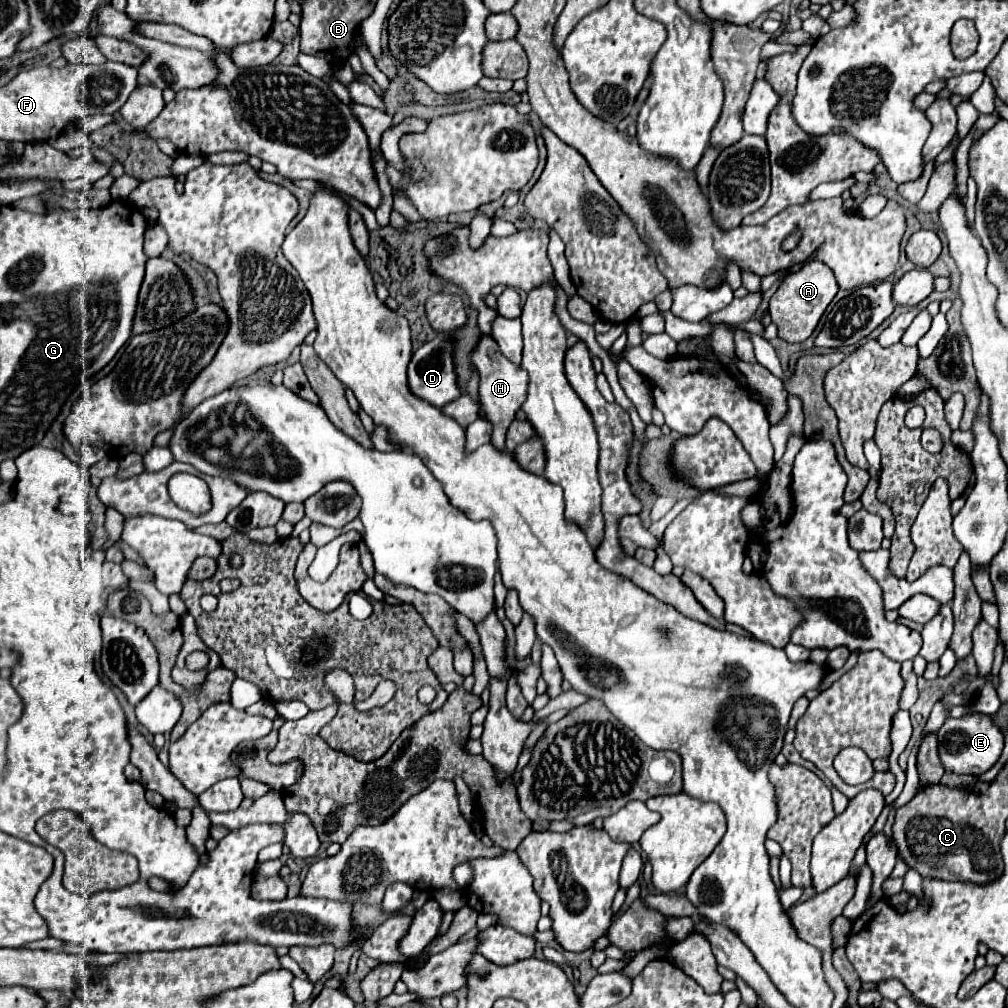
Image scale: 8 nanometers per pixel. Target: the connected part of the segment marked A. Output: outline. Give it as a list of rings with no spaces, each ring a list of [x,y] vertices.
[[[808,261],[798,271],[792,271],[782,279],[776,293],[770,297],[770,317],[778,325],[778,337],[788,343],[802,343],[806,341],[812,331],[816,329],[822,313],[826,311],[828,303],[838,293],[838,285],[834,273],[822,261]]]

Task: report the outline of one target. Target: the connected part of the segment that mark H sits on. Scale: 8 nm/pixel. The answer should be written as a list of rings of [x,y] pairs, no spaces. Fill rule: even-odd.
[[[482,335],[476,343],[476,347],[470,353],[472,363],[476,365],[478,373],[480,373],[480,401],[482,407],[486,411],[488,421],[492,423],[492,445],[500,451],[504,451],[504,435],[510,427],[510,423],[514,421],[516,411],[522,407],[522,401],[526,399],[526,385],[528,385],[528,373],[522,371],[520,367],[516,367],[514,363],[506,361],[506,357],[502,357],[498,345],[492,341],[492,337]]]

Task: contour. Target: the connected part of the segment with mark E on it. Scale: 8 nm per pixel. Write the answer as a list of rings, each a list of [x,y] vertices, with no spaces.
[[[964,715],[960,719],[946,719],[946,723],[938,731],[938,755],[942,767],[956,775],[982,775],[986,773],[998,759],[1004,747],[1002,731],[990,721],[986,715]]]

